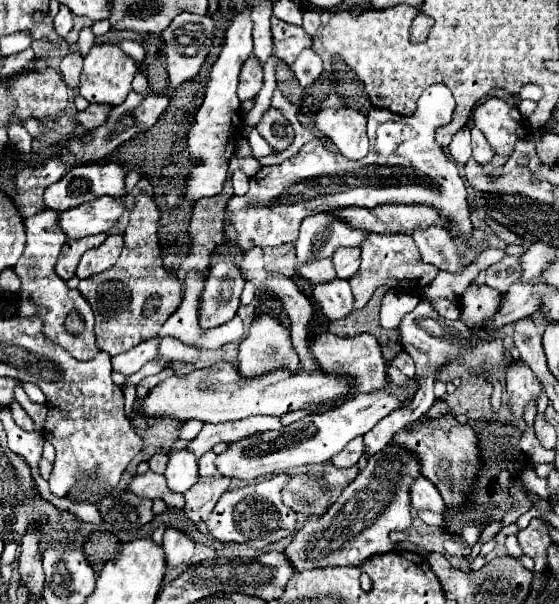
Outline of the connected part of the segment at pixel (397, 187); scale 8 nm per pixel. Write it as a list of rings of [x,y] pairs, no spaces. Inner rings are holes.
[[[434,84],[422,92],[418,98],[418,108],[412,116],[400,116],[392,114],[384,108],[372,108],[368,118],[368,140],[370,140],[370,154],[364,160],[346,160],[338,152],[332,152],[324,146],[322,138],[316,138],[302,146],[302,150],[294,156],[284,160],[276,166],[262,168],[256,176],[250,178],[250,190],[246,196],[234,196],[228,200],[226,214],[230,216],[230,222],[226,226],[238,228],[236,244],[242,250],[250,250],[254,246],[282,246],[296,242],[300,222],[308,216],[328,212],[334,208],[346,208],[346,206],[362,206],[362,208],[374,208],[378,204],[434,204],[450,220],[450,232],[454,236],[462,236],[466,232],[472,232],[470,212],[468,212],[468,196],[466,196],[466,184],[460,176],[458,166],[448,158],[442,146],[436,144],[434,136],[436,130],[450,122],[454,112],[454,98],[450,96],[450,90],[442,84]]]

